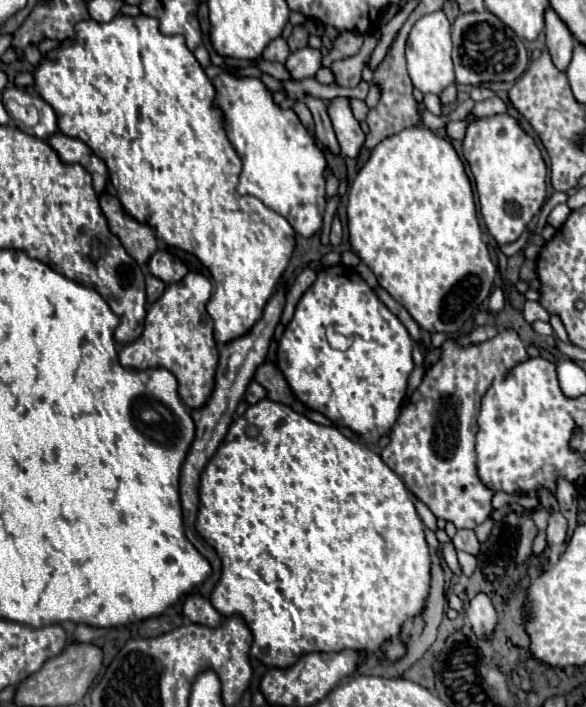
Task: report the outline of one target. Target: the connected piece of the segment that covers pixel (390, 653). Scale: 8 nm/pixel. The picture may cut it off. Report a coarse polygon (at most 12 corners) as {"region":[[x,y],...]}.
{"region":[[401,639],[387,643],[387,659],[399,659],[405,653]]}

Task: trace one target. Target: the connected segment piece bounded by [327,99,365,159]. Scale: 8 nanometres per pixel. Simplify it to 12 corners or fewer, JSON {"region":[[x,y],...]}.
{"region":[[335,99],[327,109],[341,155],[357,159],[365,133],[349,109]]}

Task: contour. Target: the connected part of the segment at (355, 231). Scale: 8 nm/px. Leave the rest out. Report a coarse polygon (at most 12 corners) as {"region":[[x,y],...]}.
{"region":[[411,127],[347,195],[349,243],[427,333],[495,265],[465,167]]}

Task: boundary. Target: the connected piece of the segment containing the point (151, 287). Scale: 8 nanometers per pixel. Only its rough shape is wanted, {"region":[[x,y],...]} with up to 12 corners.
{"region":[[147,275],[147,301],[155,303],[165,283]]}

